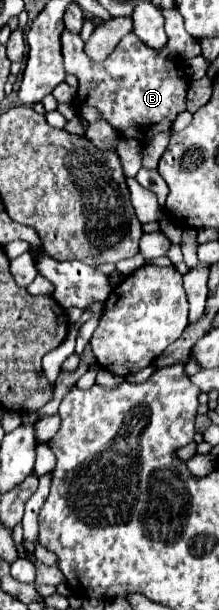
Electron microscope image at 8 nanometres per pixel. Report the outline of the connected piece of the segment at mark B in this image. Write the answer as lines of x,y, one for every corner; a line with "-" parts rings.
64,30
64,70
66,74
74,74
80,82
74,108
84,120
96,122
98,118
104,118
118,130
120,136
136,138
142,146
146,146
154,134
170,130
176,114
186,110
188,74
184,60
168,60
166,56
160,56
156,50
142,44
142,40
132,32
126,34
114,52
100,64
90,62
82,48
84,42
80,36

